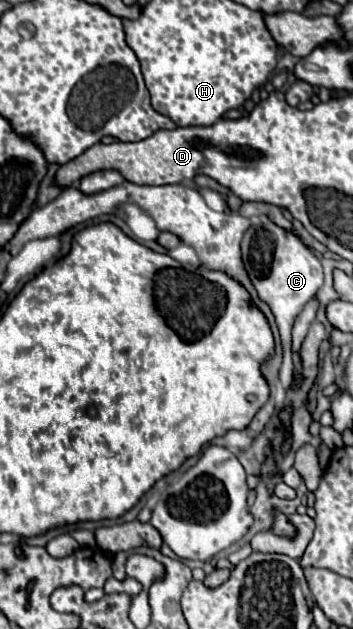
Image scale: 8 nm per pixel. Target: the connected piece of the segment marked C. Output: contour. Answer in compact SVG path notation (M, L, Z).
M273 222L251 226L245 232L241 240L241 256L243 256L245 270L251 278L251 284L255 286L259 298L271 308L275 316L275 322L281 334L281 344L283 344L283 368L285 368L285 376L279 376L279 378L281 378L283 388L287 390L293 380L291 330L303 306L323 286L321 262L315 258L315 254L305 244L301 244L301 240L297 240L297 236L293 236L293 232L287 232Z

